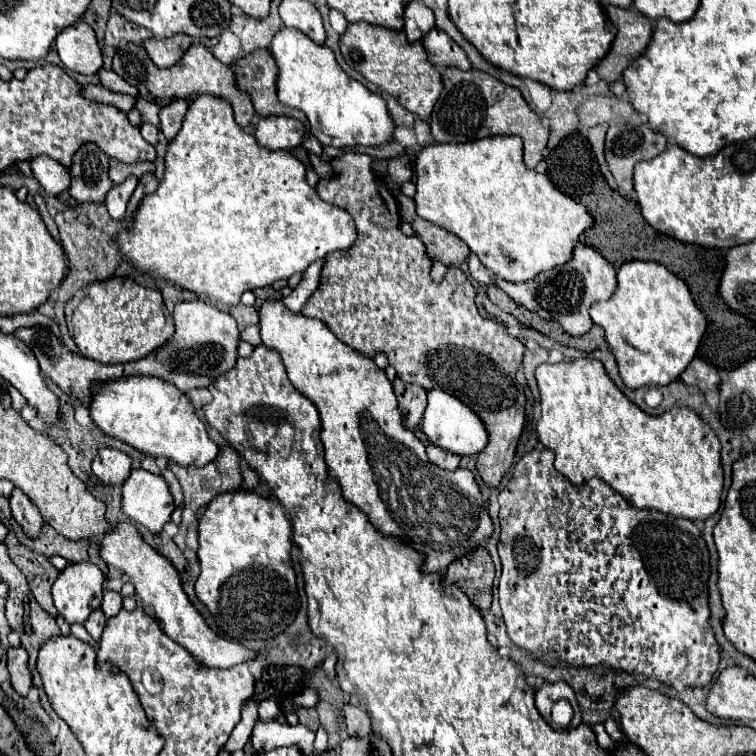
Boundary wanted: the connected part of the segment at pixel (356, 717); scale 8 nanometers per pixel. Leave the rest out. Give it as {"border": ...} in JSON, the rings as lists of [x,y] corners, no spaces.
{"border":[[[345,703],[341,707],[341,711],[343,711],[343,721],[345,721],[345,727],[347,727],[347,735],[365,737],[367,731],[371,731],[371,719],[367,717],[367,713],[361,707]]]}

